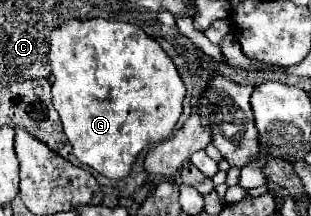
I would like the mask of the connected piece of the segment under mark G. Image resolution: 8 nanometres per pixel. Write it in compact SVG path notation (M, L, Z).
M105 18L67 20L49 36L49 62L53 74L53 106L61 116L73 154L95 172L115 180L125 178L143 148L169 138L173 132L181 114L185 86L171 58L139 26Z

